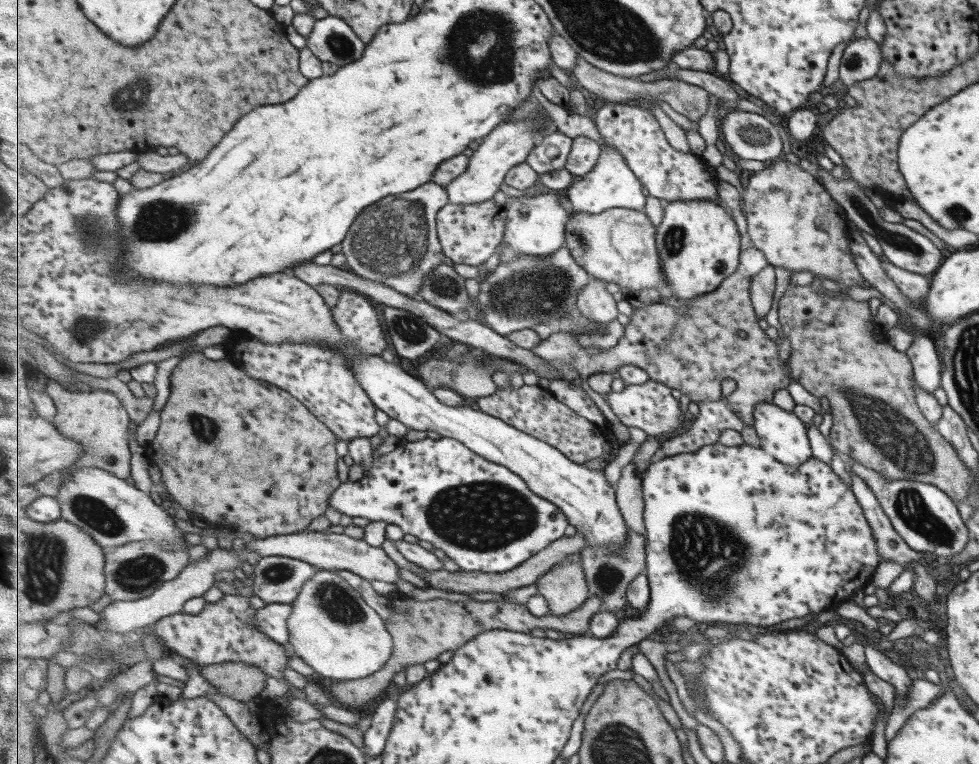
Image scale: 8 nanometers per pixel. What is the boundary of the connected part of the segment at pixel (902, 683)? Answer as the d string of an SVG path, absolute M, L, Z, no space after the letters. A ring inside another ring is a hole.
M864 646L864 661L871 673L893 686L896 697L903 698L911 687L911 679L891 655L886 656L872 646Z

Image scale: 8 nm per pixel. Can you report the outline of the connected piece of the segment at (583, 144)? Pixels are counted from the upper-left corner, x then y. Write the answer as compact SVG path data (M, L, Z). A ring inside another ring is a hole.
M582 135L575 137L566 167L577 178L584 177L597 166L601 153L602 146L599 141Z

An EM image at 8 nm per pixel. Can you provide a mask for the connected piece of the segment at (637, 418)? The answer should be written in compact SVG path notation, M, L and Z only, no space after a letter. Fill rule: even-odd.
M649 379L645 384L626 385L620 392L610 391L609 406L620 422L628 428L639 428L650 436L675 434L685 422L681 402L671 394L671 387L662 382Z

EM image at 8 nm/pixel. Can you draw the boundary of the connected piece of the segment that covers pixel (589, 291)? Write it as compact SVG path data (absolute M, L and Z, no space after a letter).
M591 278L591 283L579 293L579 311L595 322L613 322L619 318L617 300L607 289L607 282Z

